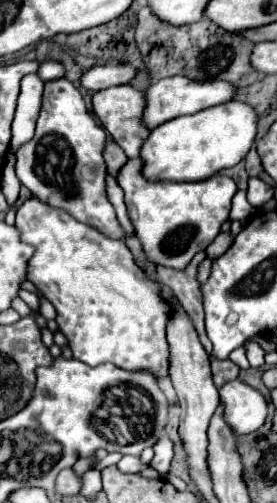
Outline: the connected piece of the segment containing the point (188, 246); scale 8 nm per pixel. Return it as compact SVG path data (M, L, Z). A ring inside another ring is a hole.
M130 158L120 168L118 184L124 190L128 216L144 252L154 264L174 270L184 270L218 236L236 194L234 180L222 174L200 182L150 182L142 174L142 158Z

